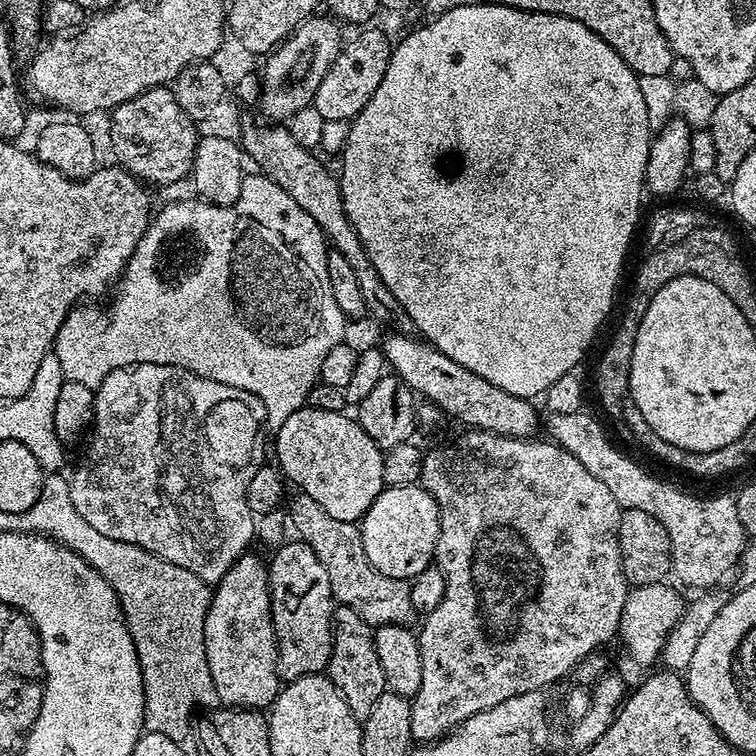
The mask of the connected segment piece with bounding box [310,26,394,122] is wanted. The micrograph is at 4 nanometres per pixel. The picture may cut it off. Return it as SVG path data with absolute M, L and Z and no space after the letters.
M365 27L352 41L341 47L338 58L326 70L322 82L317 86L316 92L311 98L311 107L316 107L321 121L325 120L355 120L356 116L374 98L374 90L382 83L382 77L386 74L386 66L390 66L390 54L394 47L391 40L380 28Z

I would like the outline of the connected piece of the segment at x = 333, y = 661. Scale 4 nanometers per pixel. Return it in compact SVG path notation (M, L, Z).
M336 606L332 609L332 649L326 675L342 694L346 706L350 706L350 714L354 714L354 718L361 722L366 714L370 714L370 706L374 706L374 702L378 702L378 698L382 698L386 691L382 666L378 663L373 625L367 624L356 611L349 608Z

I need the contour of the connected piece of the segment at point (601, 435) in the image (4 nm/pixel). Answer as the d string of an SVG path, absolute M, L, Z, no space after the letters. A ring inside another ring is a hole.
M581 410L574 414L551 414L548 419L547 435L561 448L565 448L598 482L606 482L610 494L620 503L621 509L633 508L634 510L646 510L646 514L654 514L658 522L666 530L670 538L670 554L672 555L672 572L686 587L691 590L703 590L705 588L715 588L721 583L720 579L731 573L739 565L740 555L744 552L746 543L746 533L742 522L738 522L738 510L736 501L729 496L691 496L688 492L683 492L680 488L675 488L672 484L667 484L664 480L659 480L656 476L651 476L644 468L639 468L630 457L624 452L619 452L612 445L610 437L604 433L604 428L588 413L588 410Z

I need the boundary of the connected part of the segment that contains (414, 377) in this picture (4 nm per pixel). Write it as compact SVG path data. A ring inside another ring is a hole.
M398 331L388 335L392 336L386 337L382 344L389 369L399 376L413 393L435 404L445 417L453 416L454 419L468 424L464 426L469 429L482 432L525 438L537 435L536 408L532 400L523 400L521 396L506 394L506 390L494 386L494 382L486 382L486 378L478 378L474 370L466 370L466 366L453 364L450 358L446 358L446 354L433 348L423 338Z

